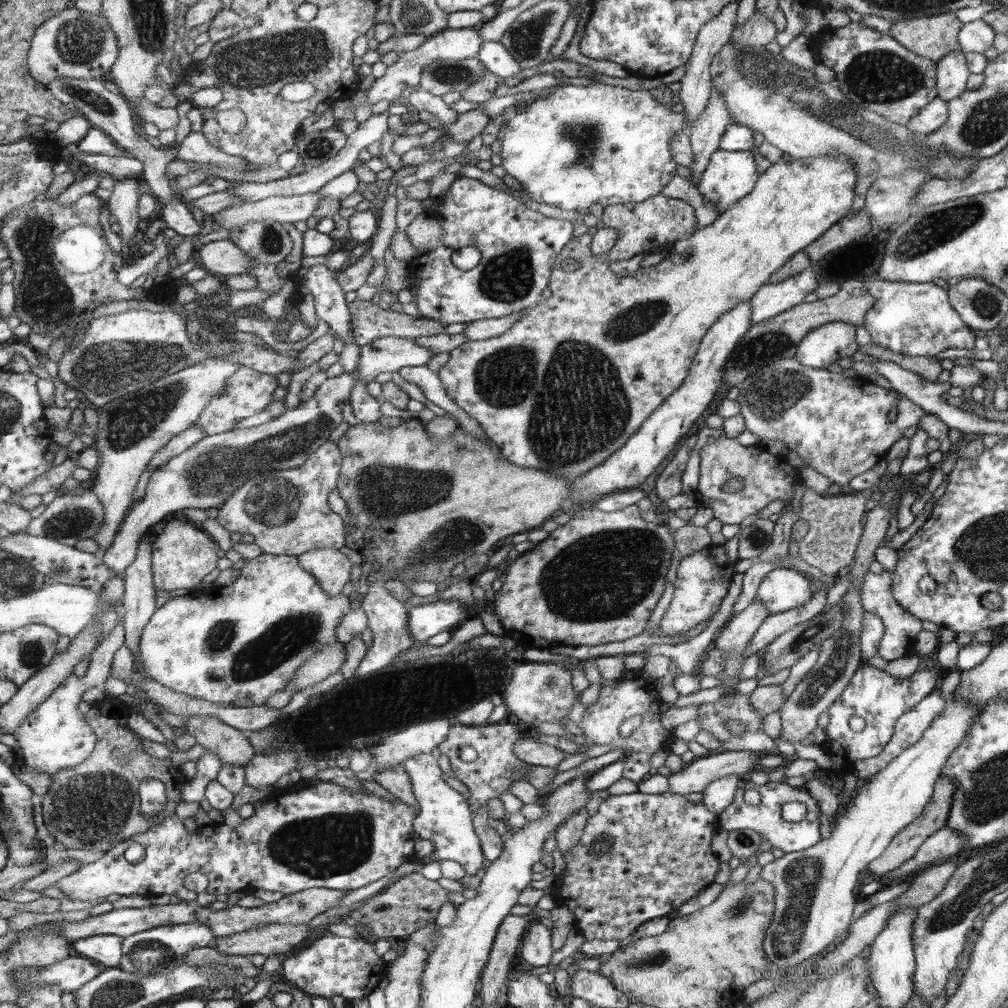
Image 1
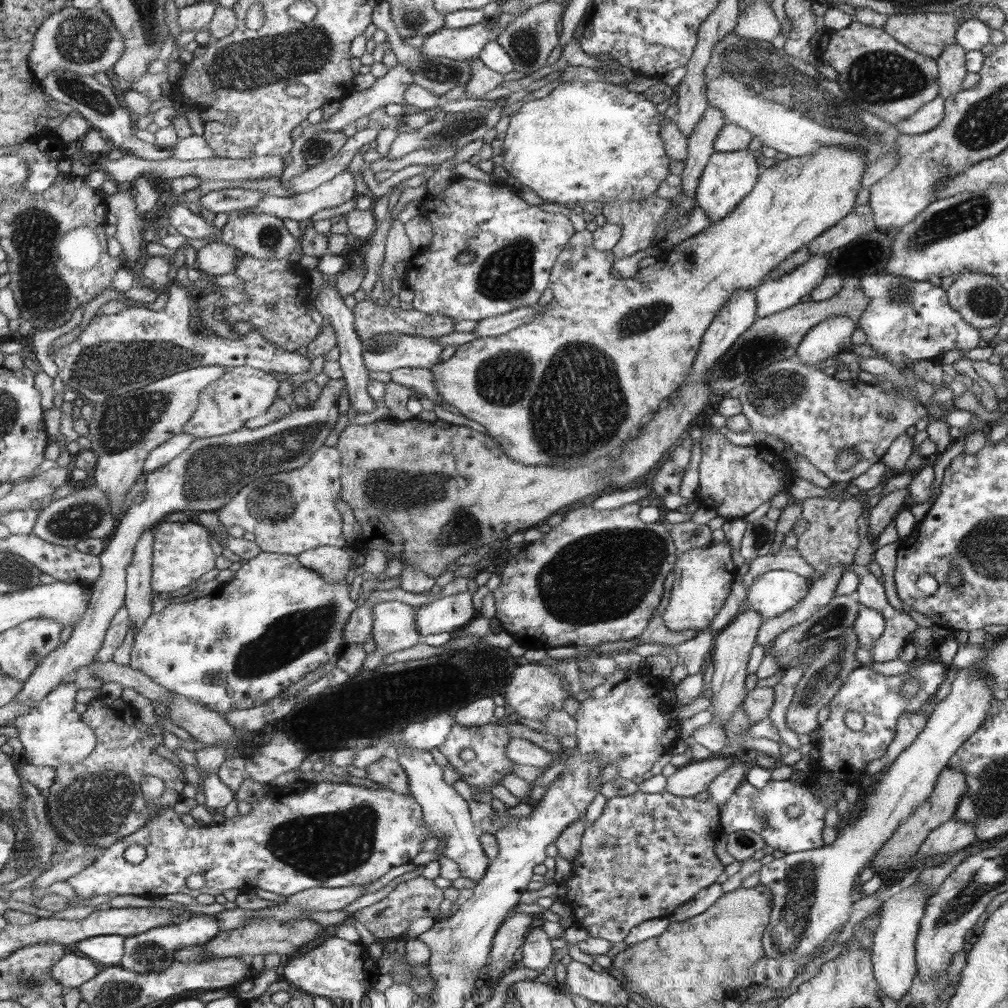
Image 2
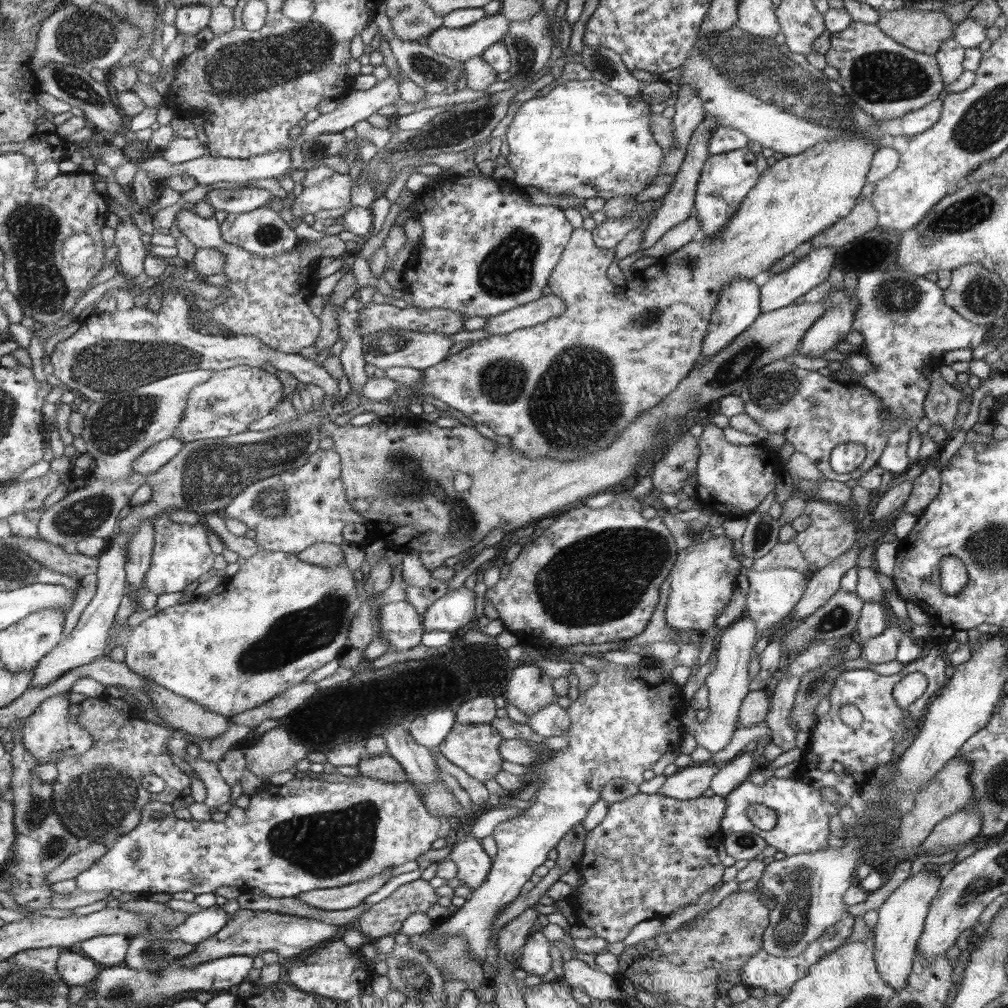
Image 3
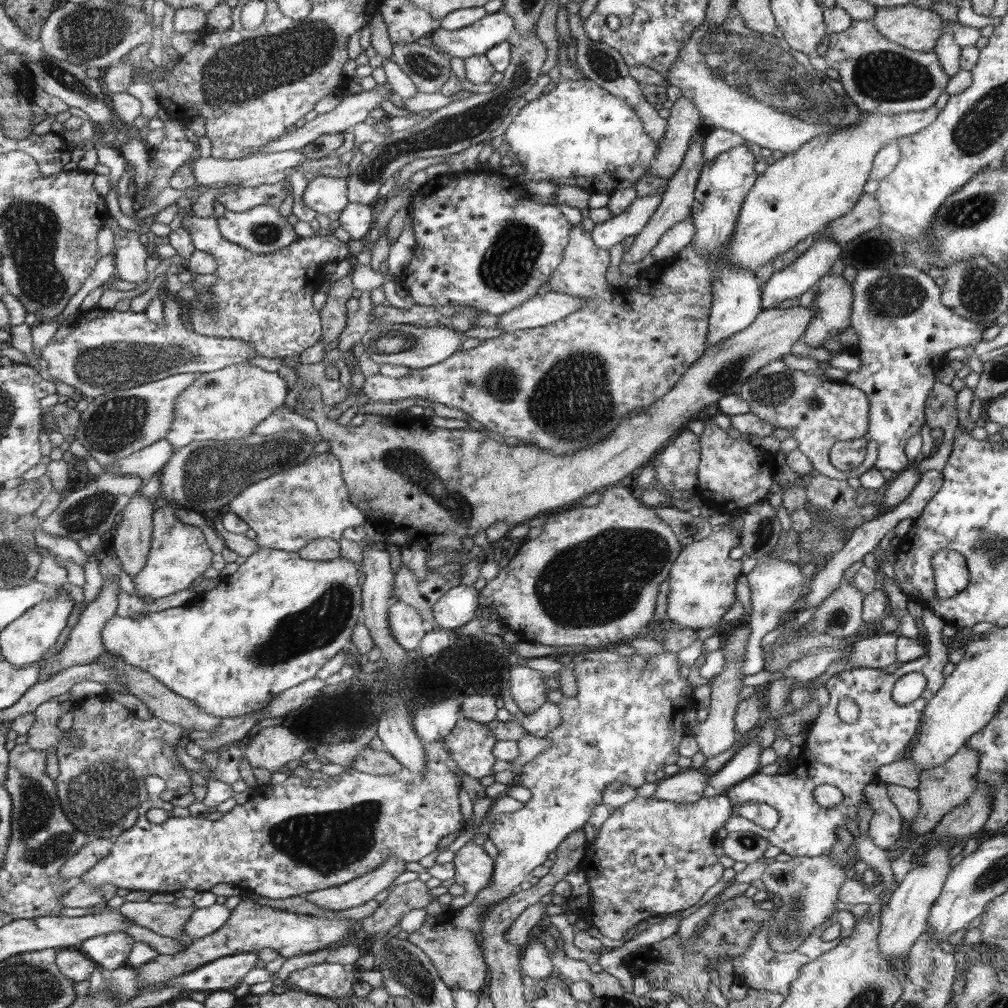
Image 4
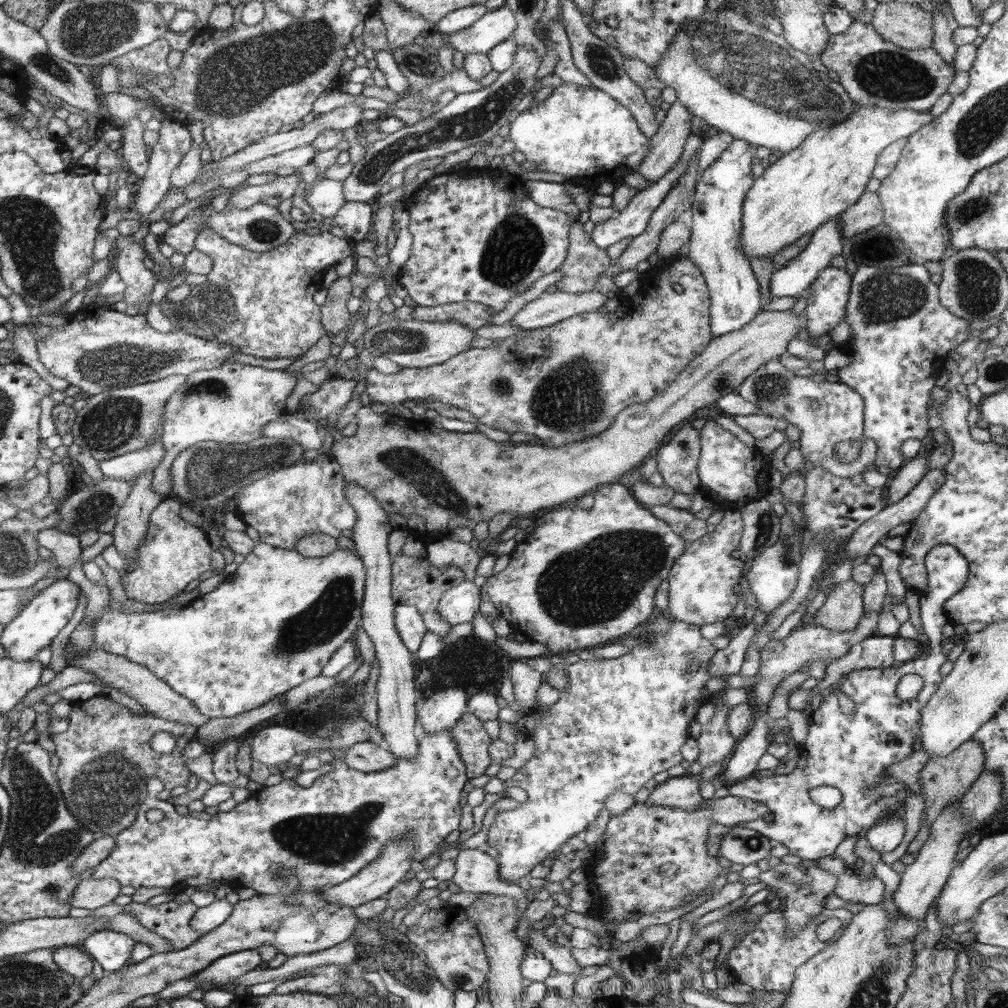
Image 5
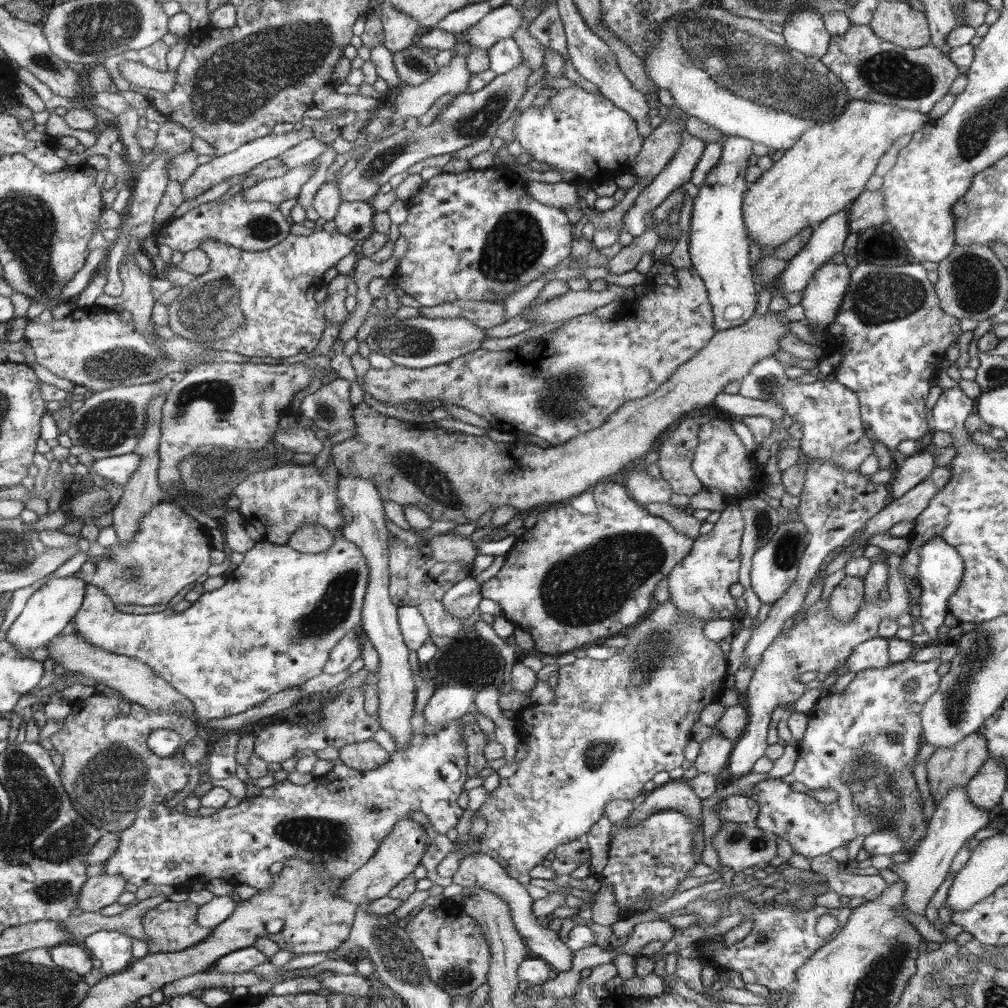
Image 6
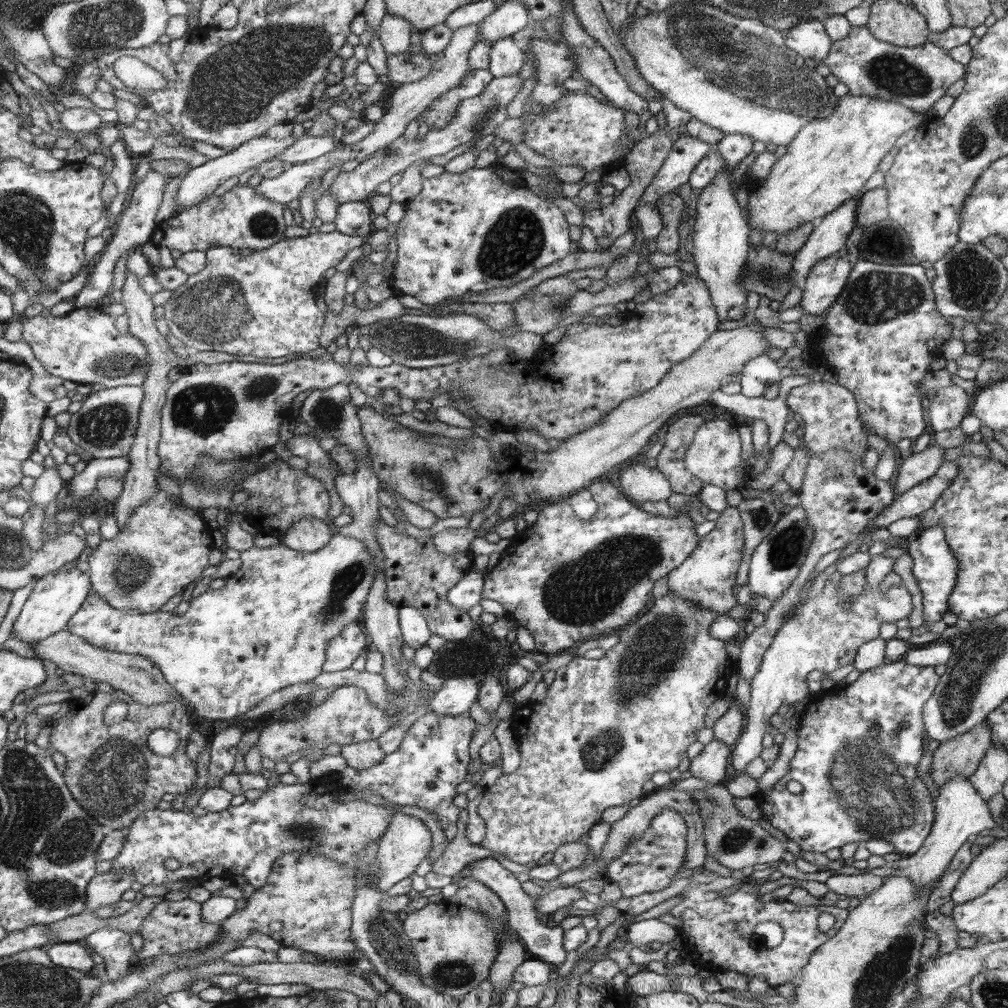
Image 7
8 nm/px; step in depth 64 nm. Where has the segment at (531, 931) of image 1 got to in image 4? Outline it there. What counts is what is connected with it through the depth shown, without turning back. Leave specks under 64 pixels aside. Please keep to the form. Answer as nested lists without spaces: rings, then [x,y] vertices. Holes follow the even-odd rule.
[[[542,936],[532,937],[524,946],[523,956],[523,972],[524,976],[531,977],[536,981],[548,978],[548,974],[552,974],[555,966],[552,966],[550,954],[542,942]]]

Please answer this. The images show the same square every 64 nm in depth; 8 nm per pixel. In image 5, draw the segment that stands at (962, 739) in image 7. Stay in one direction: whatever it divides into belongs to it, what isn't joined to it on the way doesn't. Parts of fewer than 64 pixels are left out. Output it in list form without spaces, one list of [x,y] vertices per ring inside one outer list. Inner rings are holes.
[[[967,740],[948,756],[933,756],[922,768],[921,793],[924,794],[927,823],[930,825],[938,818],[945,806],[953,800],[961,800],[966,791],[976,782],[984,769],[984,751],[975,740]]]

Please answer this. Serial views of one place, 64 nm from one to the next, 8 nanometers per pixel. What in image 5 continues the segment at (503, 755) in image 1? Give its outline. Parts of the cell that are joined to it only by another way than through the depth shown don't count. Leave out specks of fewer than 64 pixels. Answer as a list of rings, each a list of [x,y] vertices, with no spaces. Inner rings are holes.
[[[466,712],[450,731],[455,739],[455,747],[459,749],[460,760],[467,765],[468,778],[484,775],[493,763],[489,755],[493,738],[484,730],[482,721]]]

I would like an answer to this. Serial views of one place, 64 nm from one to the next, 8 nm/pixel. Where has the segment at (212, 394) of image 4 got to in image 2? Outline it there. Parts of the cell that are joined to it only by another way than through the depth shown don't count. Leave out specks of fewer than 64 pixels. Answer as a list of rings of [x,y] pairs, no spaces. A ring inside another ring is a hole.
[[[240,366],[227,369],[227,372],[219,380],[209,384],[201,392],[199,399],[201,404],[199,404],[199,408],[193,414],[193,418],[185,424],[184,431],[189,435],[194,435],[196,439],[200,437],[222,436],[239,431],[245,426],[248,419],[254,418],[255,416],[262,416],[272,406],[272,403],[278,398],[278,393],[276,393],[279,386],[278,383],[279,381],[274,376],[258,368]]]

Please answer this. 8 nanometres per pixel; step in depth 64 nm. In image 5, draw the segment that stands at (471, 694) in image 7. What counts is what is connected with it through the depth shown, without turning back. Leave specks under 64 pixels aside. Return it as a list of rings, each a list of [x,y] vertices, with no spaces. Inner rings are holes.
[[[446,688],[436,692],[432,698],[418,702],[417,721],[425,732],[446,732],[467,712],[470,690]]]

